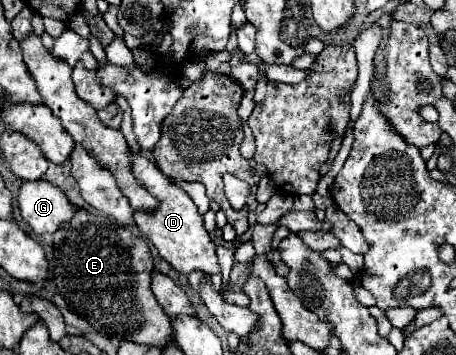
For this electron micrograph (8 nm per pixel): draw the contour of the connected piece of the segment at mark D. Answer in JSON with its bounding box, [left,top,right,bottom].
[131,151,221,273]

